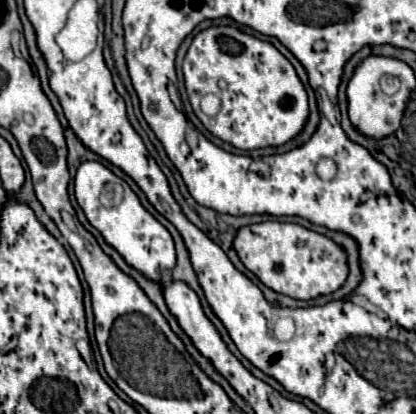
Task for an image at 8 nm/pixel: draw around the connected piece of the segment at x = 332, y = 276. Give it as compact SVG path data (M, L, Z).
M261 222L243 226L235 234L233 250L237 252L243 266L253 272L267 288L297 300L311 300L321 294L335 292L347 278L345 252L329 238L299 224Z

